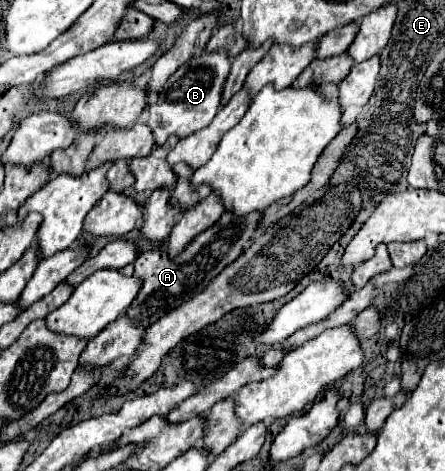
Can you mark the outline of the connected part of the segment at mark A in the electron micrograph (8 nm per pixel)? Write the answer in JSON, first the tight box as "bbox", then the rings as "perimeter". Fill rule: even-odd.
{"bbox":[127,213,263,329],"perimeter":[[[223,213],[217,225],[211,225],[209,229],[199,233],[177,257],[169,257],[167,251],[163,249],[141,253],[139,259],[133,263],[133,267],[135,267],[135,277],[143,279],[143,285],[135,301],[129,305],[127,317],[137,319],[137,323],[143,329],[147,329],[159,317],[179,307],[181,303],[189,301],[251,245],[257,225],[261,223],[261,217],[263,213],[249,213],[249,217],[229,217],[229,213]]]}

